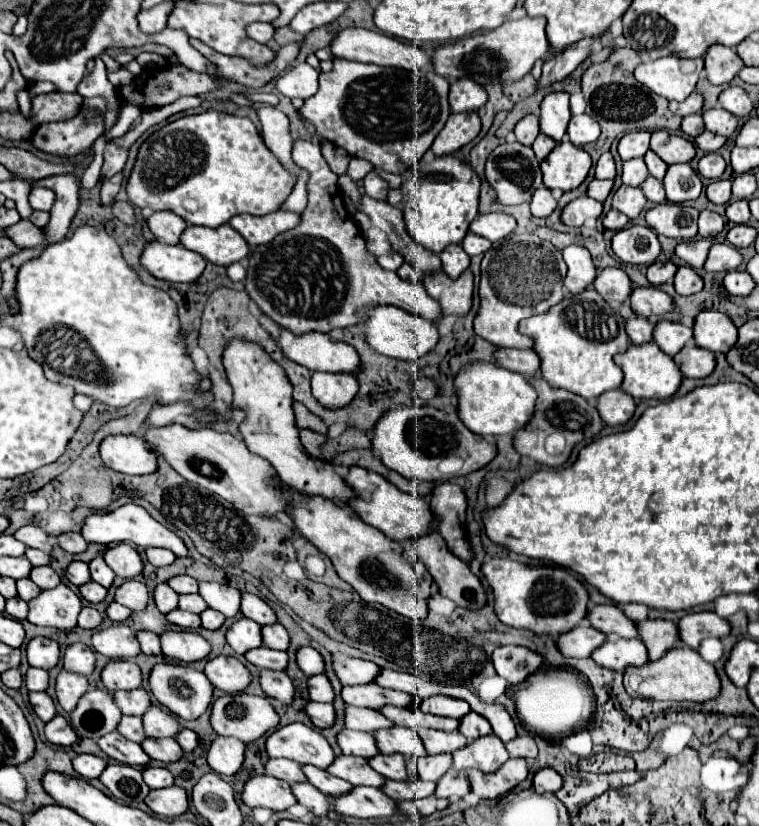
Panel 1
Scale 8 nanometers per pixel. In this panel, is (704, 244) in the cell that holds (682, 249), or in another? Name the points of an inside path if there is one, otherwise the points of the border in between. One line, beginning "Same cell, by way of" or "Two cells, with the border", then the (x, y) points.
Same cell, by way of (694, 255)

